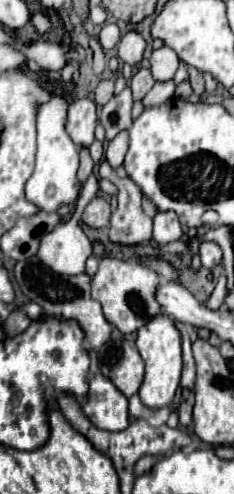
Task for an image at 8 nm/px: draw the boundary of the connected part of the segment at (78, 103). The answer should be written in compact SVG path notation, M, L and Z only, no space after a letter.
M88 98L74 100L68 108L68 136L72 142L80 148L80 170L78 178L80 182L86 182L86 178L92 174L94 162L90 158L88 146L94 142L94 128L96 128L98 116L96 116L96 104Z

